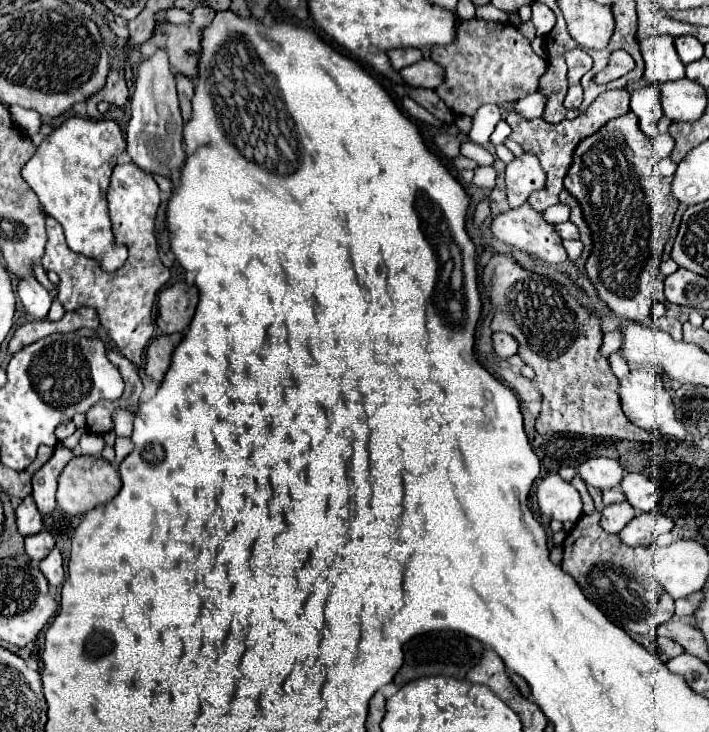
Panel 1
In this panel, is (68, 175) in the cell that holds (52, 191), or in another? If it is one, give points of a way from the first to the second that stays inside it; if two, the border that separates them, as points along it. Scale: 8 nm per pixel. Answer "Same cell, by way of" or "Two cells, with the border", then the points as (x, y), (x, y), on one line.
Same cell, by way of (61, 183)

